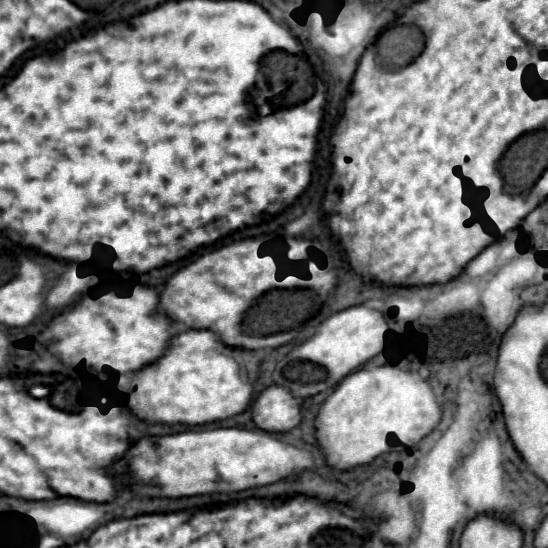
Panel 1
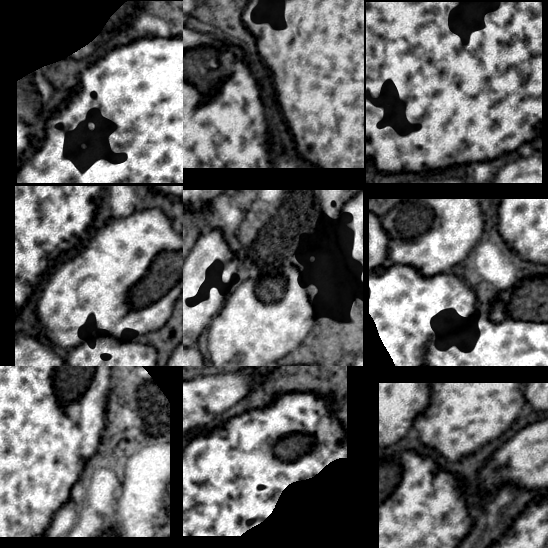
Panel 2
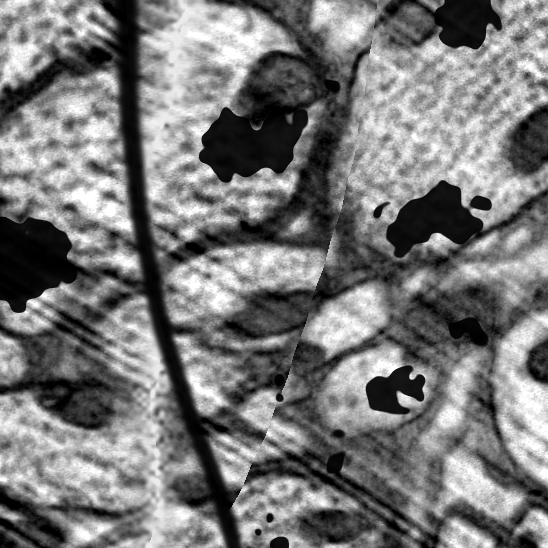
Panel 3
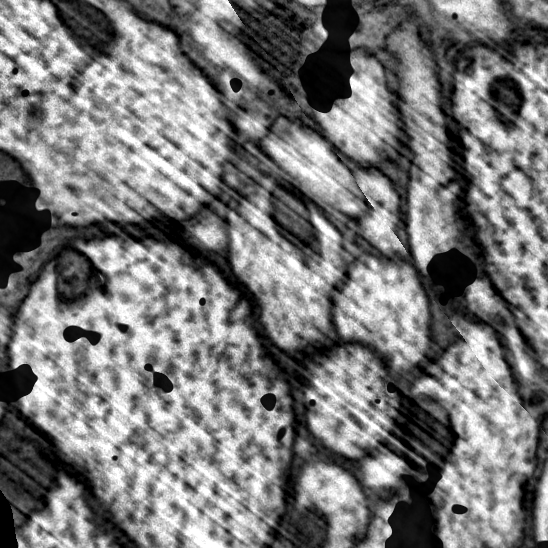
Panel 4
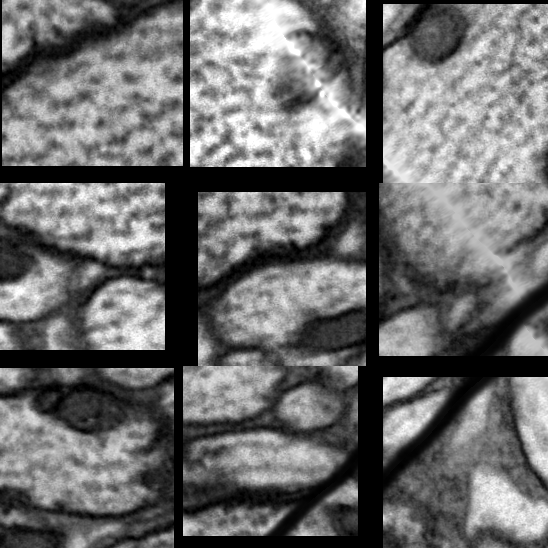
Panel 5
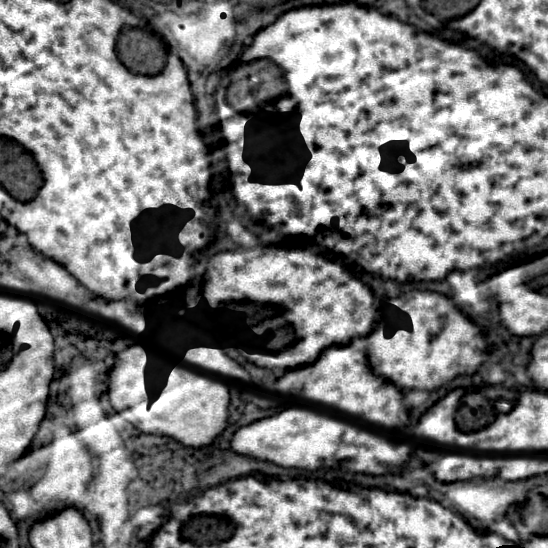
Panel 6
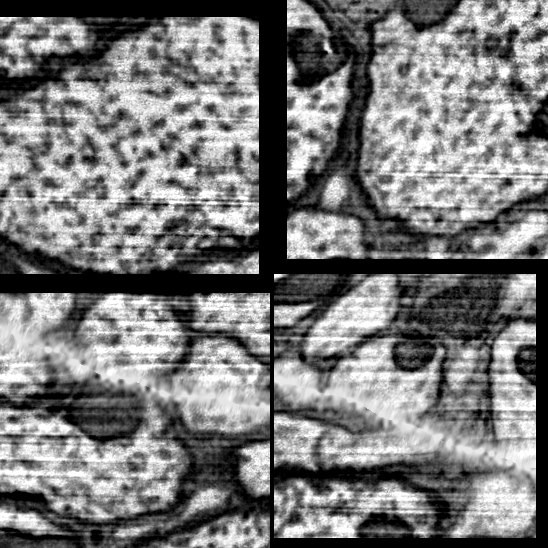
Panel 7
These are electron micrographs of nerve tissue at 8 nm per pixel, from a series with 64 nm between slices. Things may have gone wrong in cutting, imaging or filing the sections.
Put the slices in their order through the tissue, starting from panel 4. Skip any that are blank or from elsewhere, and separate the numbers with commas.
4, 7, 2, 5, 3, 6, 1

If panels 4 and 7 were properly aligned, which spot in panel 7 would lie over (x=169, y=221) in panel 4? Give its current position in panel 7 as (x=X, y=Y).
(x=360, y=155)

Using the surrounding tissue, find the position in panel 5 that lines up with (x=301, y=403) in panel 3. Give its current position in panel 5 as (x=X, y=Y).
(x=326, y=430)

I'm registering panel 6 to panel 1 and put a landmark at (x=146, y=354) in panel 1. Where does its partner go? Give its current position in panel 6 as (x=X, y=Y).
(x=397, y=371)

